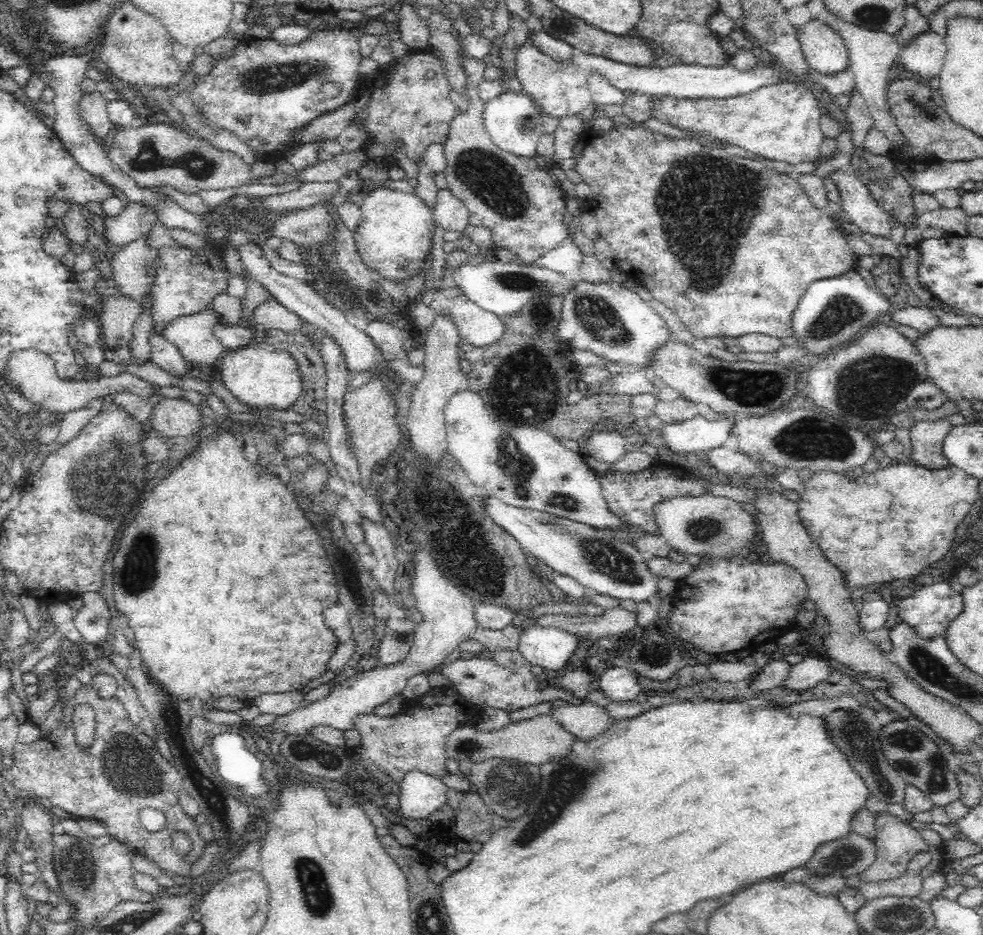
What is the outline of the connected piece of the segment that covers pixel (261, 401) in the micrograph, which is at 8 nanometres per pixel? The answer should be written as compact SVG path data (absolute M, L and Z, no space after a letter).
M248 345L247 347L240 347L232 351L227 350L220 359L218 368L222 382L230 393L236 397L239 402L254 409L288 409L291 404L294 404L298 400L298 397L303 391L301 374L298 370L299 365L290 352L282 349L273 348L272 350L268 350L264 346Z

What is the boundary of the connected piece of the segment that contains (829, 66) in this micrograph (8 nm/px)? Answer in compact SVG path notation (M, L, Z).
M820 18L811 19L808 23L799 26L797 29L798 40L804 57L808 61L808 65L812 71L821 73L822 75L837 76L850 68L849 66L849 52L844 44L843 38L835 31L832 30Z

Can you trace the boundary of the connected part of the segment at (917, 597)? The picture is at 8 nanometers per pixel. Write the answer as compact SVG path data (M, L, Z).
M938 582L932 586L922 586L909 598L904 598L898 610L900 623L910 627L918 639L928 641L928 643L934 641L935 637L942 637L946 640L949 636L950 626L964 612L965 606L962 594L952 590L950 585L949 582Z

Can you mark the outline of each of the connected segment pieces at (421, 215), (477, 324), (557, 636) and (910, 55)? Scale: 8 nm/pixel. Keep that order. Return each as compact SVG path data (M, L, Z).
M392 188L363 191L363 202L359 208L361 220L354 235L362 262L393 282L422 274L432 250L432 236L436 228L432 208L416 192L406 193Z
M446 285L446 288L434 290L427 286L419 294L418 300L430 306L437 313L452 313L452 319L458 326L458 332L461 342L466 342L470 346L482 348L494 344L504 332L504 321L502 317L493 312L484 310L475 302L472 302L463 292L455 285Z
M532 624L526 630L519 630L517 649L533 665L556 671L576 648L576 634L554 628Z
M924 32L914 38L897 57L916 80L928 83L940 75L947 51L943 37L933 32Z

